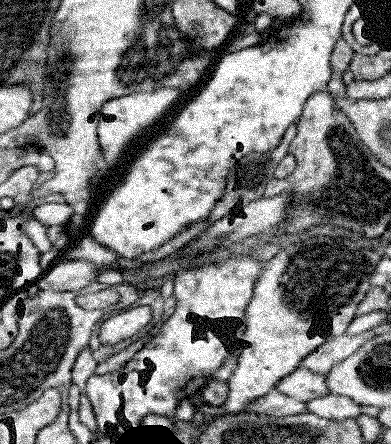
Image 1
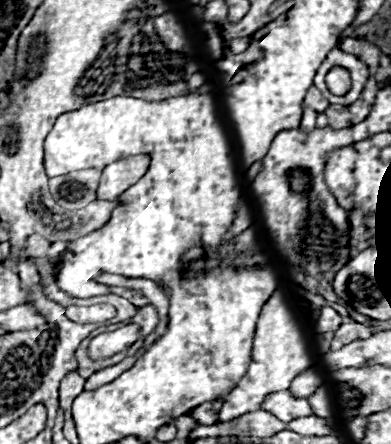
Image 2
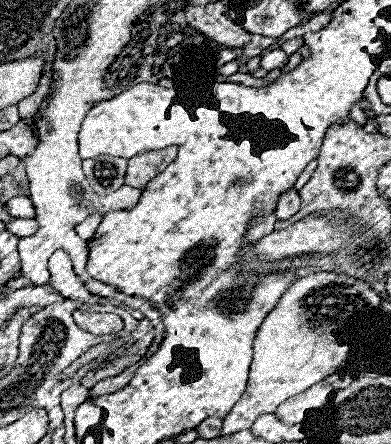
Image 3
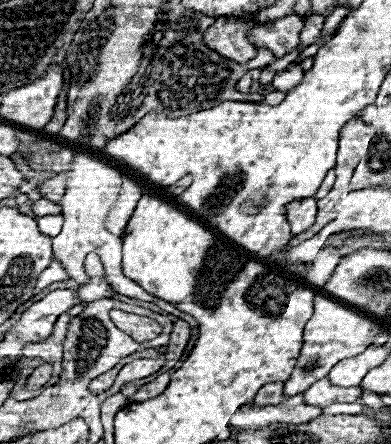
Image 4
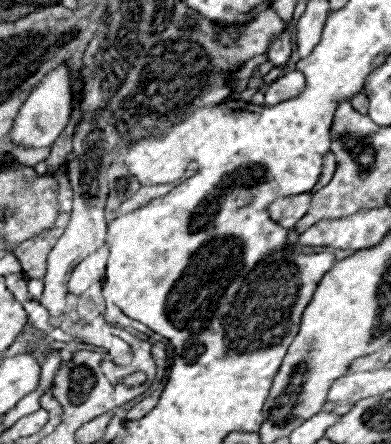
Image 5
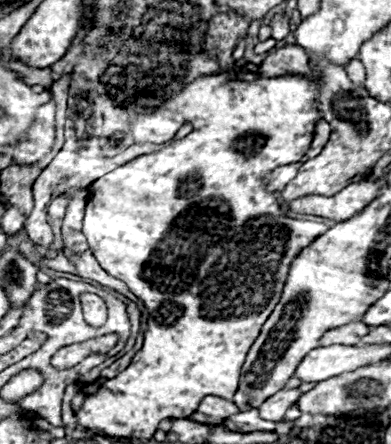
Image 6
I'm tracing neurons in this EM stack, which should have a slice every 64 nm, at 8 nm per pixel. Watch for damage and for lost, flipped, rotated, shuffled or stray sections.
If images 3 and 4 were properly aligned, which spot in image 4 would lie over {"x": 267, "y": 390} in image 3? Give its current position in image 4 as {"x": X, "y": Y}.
{"x": 325, "y": 350}

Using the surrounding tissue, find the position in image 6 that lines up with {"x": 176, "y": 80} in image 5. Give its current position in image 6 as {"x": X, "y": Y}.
{"x": 173, "y": 41}

